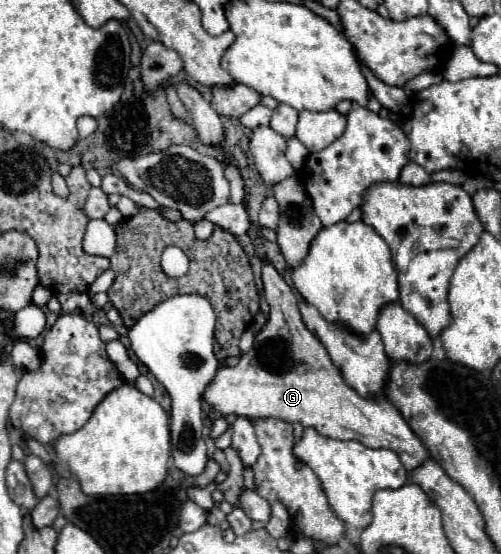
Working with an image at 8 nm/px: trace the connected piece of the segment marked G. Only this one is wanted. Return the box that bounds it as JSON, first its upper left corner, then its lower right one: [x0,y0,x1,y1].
[202,259,430,475]

